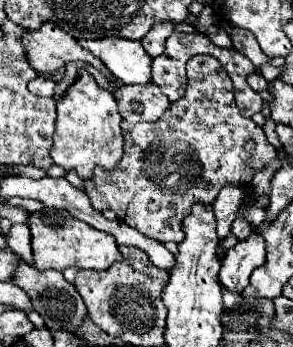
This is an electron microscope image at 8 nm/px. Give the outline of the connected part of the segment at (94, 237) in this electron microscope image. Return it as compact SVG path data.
M46 207L42 211L32 213L28 219L28 227L32 233L34 267L38 271L48 271L48 269L64 271L68 267L102 271L102 269L108 269L114 261L118 261L118 257L122 257L112 235L102 233L90 227L88 223L70 217L70 213L66 213L64 209Z

